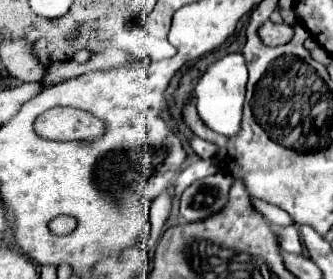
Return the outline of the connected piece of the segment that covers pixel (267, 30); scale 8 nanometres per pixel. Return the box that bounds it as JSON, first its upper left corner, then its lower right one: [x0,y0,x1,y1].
[259,20,293,46]

